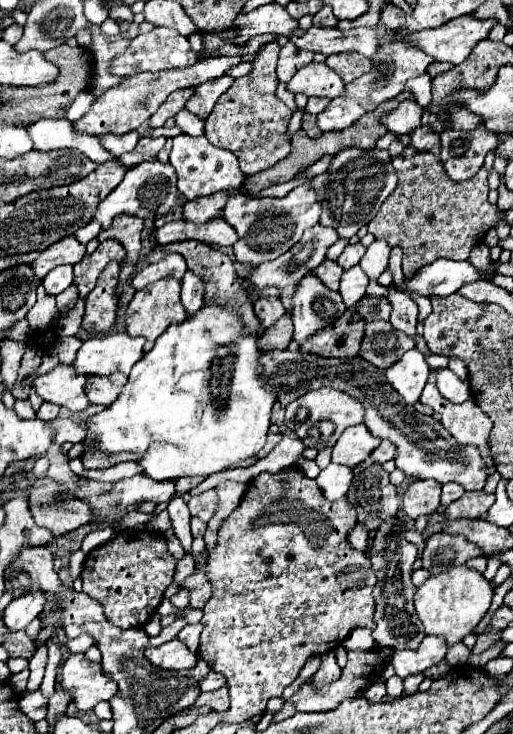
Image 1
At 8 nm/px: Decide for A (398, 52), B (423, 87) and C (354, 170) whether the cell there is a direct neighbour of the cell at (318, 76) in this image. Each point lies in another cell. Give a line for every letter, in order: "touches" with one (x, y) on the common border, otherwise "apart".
A: touches (340, 96)
B: apart
C: apart

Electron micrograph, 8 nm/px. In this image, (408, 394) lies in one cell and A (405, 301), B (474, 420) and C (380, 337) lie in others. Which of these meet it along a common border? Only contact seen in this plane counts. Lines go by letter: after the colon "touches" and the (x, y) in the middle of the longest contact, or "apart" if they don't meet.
A: touches (420, 351)
B: touches (424, 386)
C: touches (399, 358)

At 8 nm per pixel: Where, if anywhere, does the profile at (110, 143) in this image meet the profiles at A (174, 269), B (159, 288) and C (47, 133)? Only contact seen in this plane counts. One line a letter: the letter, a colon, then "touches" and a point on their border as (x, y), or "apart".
A: apart
B: apart
C: touches (104, 147)

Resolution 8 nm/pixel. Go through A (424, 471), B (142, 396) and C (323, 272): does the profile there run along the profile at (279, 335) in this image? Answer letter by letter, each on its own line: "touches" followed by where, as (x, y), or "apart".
A: touches (276, 349)
B: touches (257, 344)
C: apart

